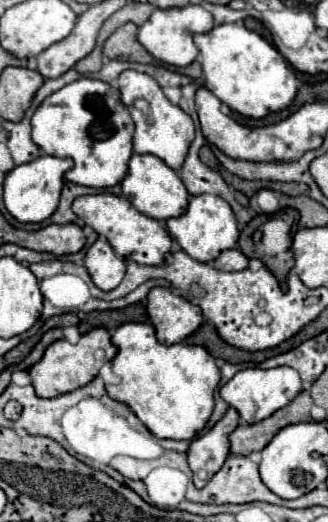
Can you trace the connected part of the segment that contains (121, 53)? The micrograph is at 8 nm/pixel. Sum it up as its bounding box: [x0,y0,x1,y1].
[103,23,157,65]

